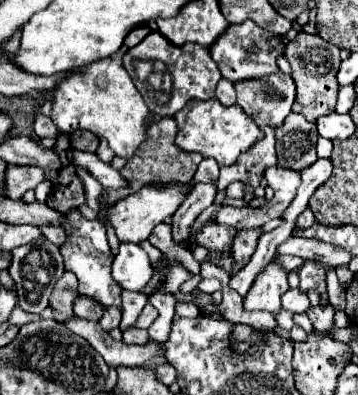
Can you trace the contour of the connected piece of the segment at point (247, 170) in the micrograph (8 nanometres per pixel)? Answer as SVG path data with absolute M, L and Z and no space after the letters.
M264 127L264 139L258 141L254 147L250 147L250 151L246 151L246 155L242 155L242 159L238 159L238 163L234 163L234 167L222 167L220 169L220 177L216 183L216 191L222 193L232 181L242 181L242 183L250 183L252 187L258 187L264 171L268 167L278 165L278 157L276 157L276 137L274 137L274 129L272 127Z

